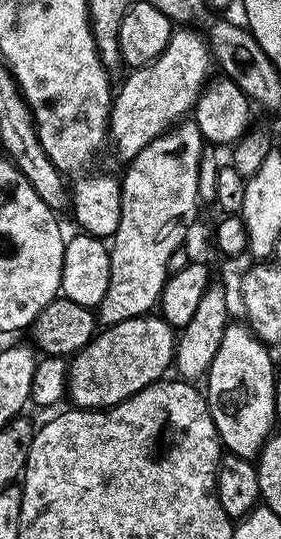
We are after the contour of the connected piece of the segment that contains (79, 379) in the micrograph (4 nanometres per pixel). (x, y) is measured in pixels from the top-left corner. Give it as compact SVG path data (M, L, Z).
M155 313L104 326L85 349L70 356L66 398L72 399L75 402L72 404L84 411L115 407L168 374L175 357L176 342L176 328Z

